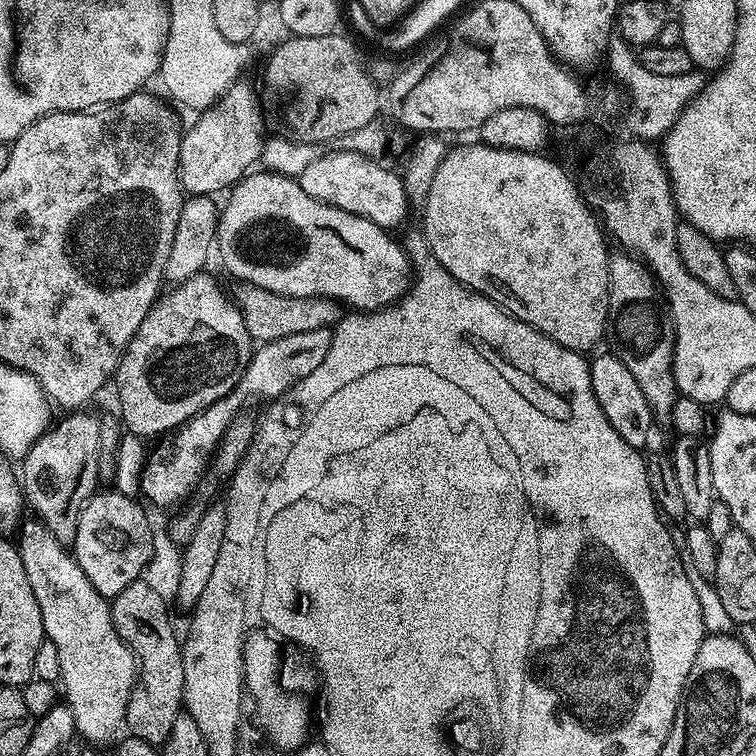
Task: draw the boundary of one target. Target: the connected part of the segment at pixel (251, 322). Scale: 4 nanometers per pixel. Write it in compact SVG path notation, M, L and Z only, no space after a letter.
M245 280L233 283L230 299L242 314L242 322L246 322L246 330L253 341L269 344L278 338L287 338L290 334L307 334L310 330L331 329L342 315L342 308L337 301L326 300L321 296L314 298L294 298L286 294L274 294L274 290L266 290L262 286L254 286Z

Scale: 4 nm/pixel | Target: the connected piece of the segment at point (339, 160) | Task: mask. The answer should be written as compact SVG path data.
M328 150L318 158L318 162L306 166L298 179L302 190L306 190L310 198L318 198L318 202L358 214L385 230L396 230L392 228L398 227L408 216L410 201L401 173L391 172L384 166L362 154Z

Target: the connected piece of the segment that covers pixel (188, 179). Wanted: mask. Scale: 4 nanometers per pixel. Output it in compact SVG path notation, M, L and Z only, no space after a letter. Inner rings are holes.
M237 82L232 85L231 91L220 100L216 106L205 109L199 113L196 125L185 131L180 138L180 153L178 154L178 178L181 189L189 197L212 196L225 188L231 189L240 183L257 167L260 152L266 146L264 140L264 116L260 113L260 104L252 93L252 88L245 82Z

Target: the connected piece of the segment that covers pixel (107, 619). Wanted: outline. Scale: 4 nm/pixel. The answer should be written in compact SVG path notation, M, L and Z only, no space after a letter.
M25 519L19 525L20 540L18 547L22 566L26 566L26 579L30 582L30 590L34 590L34 598L38 598L38 610L42 614L44 635L58 649L58 662L60 663L59 683L66 697L66 703L74 714L76 731L81 737L85 736L94 746L115 745L125 735L128 723L128 703L132 687L138 679L138 665L136 655L128 647L128 643L118 634L112 621L112 605L109 597L98 594L82 574L82 566L78 566L76 557L65 545L54 538L44 523L39 519Z

